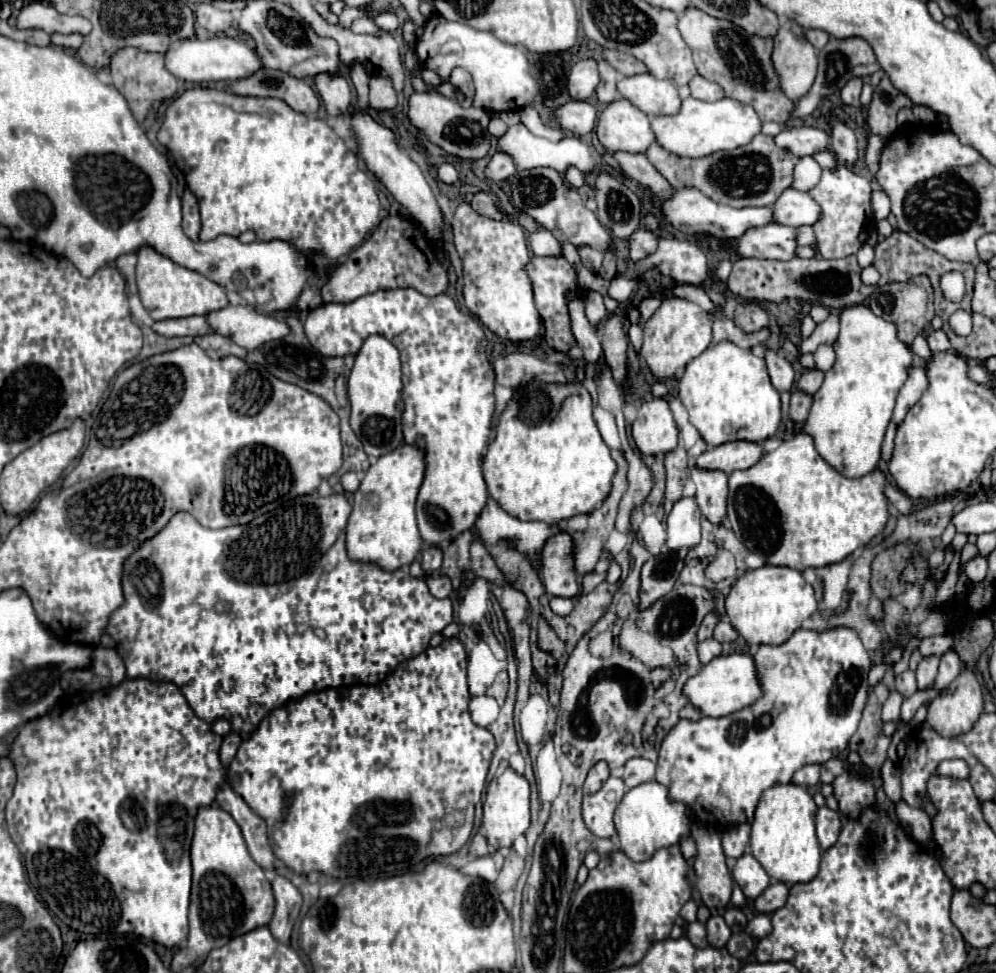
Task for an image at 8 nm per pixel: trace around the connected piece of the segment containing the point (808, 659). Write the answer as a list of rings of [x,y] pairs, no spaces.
[[[837,627],[837,629],[825,631],[825,633],[797,629],[781,645],[761,645],[759,651],[757,651],[757,655],[753,659],[755,659],[755,665],[757,665],[757,671],[759,671],[759,677],[761,677],[761,685],[763,685],[763,697],[759,701],[755,701],[753,705],[749,705],[749,707],[745,707],[745,709],[741,709],[737,713],[731,713],[727,717],[701,717],[699,721],[679,719],[669,729],[669,733],[663,737],[663,741],[659,745],[659,759],[657,759],[659,773],[655,773],[655,781],[663,783],[669,789],[669,799],[671,801],[685,803],[691,809],[693,819],[695,821],[701,821],[701,823],[707,823],[707,825],[711,823],[711,825],[727,827],[727,823],[729,825],[739,825],[739,823],[751,821],[753,819],[753,813],[755,813],[755,807],[757,807],[757,801],[759,801],[759,795],[765,789],[769,789],[769,787],[773,787],[777,783],[789,783],[791,777],[793,777],[793,773],[797,769],[801,769],[803,765],[809,765],[809,763],[825,763],[831,757],[841,755],[847,749],[847,743],[849,743],[851,735],[857,731],[857,725],[859,725],[859,719],[861,719],[861,711],[863,711],[865,701],[867,701],[867,673],[871,669],[871,659],[869,659],[869,653],[865,651],[861,639],[857,637],[857,633],[853,629]]]

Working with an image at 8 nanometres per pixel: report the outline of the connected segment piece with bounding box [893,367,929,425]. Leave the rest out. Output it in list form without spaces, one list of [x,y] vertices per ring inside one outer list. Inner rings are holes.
[[[913,367],[909,373],[909,379],[905,381],[905,385],[901,387],[901,391],[897,395],[897,403],[895,403],[895,411],[893,411],[893,421],[897,425],[903,421],[907,411],[921,399],[921,395],[925,393],[927,387],[929,387],[929,379],[927,379],[925,369]]]

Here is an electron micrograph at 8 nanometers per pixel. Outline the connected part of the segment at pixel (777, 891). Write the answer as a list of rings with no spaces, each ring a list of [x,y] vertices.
[[[775,881],[775,883],[769,885],[769,889],[765,889],[765,893],[761,893],[761,897],[755,899],[755,909],[757,909],[759,913],[773,913],[773,911],[777,911],[781,905],[785,905],[787,893],[789,893],[787,885]]]

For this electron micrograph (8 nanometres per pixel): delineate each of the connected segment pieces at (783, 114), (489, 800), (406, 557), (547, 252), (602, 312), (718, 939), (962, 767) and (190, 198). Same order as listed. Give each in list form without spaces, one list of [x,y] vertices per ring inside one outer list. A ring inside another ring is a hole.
[[[687,9],[683,17],[679,17],[679,31],[687,45],[703,55],[705,65],[697,65],[699,73],[707,79],[717,81],[723,89],[725,95],[731,99],[737,99],[741,103],[747,103],[755,107],[759,113],[761,121],[777,121],[777,123],[787,123],[793,119],[793,99],[785,97],[779,85],[779,77],[773,69],[771,61],[771,51],[773,51],[773,39],[771,37],[755,37],[745,33],[739,25],[733,25],[731,21],[709,17],[707,13],[699,9]],[[727,29],[729,29],[729,39],[727,39]]]
[[[507,767],[499,777],[489,781],[483,801],[483,831],[493,849],[511,847],[513,841],[529,829],[529,783],[523,775]]]
[[[411,445],[397,447],[369,467],[355,491],[353,511],[345,529],[347,553],[353,561],[373,561],[375,565],[381,565],[381,569],[401,569],[415,561],[423,543],[415,521],[415,499],[423,473],[423,451]]]
[[[539,229],[535,233],[529,235],[529,247],[537,257],[561,257],[563,249],[561,243],[553,237],[553,233],[549,233],[547,229]]]
[[[585,291],[585,313],[591,325],[597,325],[607,317],[607,309],[603,305],[603,297],[597,291]]]
[[[711,917],[707,921],[707,941],[711,947],[725,947],[725,943],[731,937],[731,929],[727,927],[727,923],[723,921],[723,917]]]
[[[961,759],[941,761],[941,765],[937,765],[937,775],[963,779],[963,777],[967,777],[967,775],[969,775],[969,767],[967,767],[967,763],[965,763],[965,761],[961,761]]]
[[[185,187],[183,195],[181,195],[181,201],[183,201],[183,231],[189,239],[197,241],[199,239],[199,229],[201,229],[197,197],[189,191],[189,187]]]

